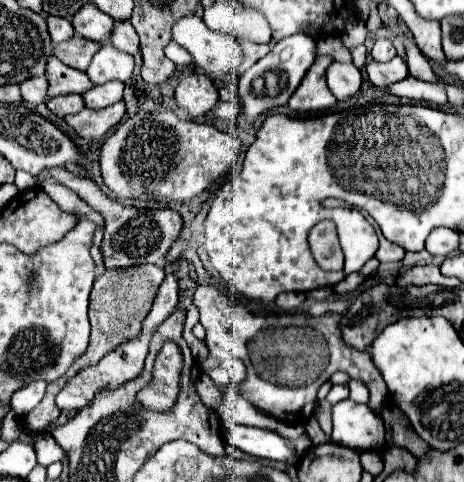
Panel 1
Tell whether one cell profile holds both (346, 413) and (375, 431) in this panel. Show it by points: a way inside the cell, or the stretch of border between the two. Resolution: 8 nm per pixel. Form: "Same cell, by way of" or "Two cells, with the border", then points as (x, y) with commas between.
Same cell, by way of (361, 422)

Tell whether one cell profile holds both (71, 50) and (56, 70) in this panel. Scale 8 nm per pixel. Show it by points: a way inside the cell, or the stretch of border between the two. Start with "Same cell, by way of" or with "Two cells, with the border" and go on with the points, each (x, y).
Two cells, with the border (53, 54), (63, 64), (77, 70), (86, 71)

